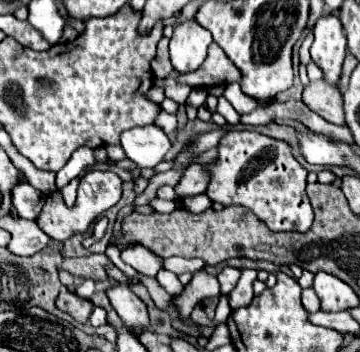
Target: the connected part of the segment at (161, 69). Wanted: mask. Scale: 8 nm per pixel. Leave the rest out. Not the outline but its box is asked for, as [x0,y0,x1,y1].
[152,38,174,80]

